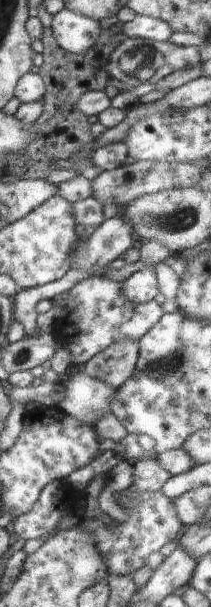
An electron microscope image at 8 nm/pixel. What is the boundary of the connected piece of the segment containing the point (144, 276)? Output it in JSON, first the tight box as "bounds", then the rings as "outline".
{"bounds":[119,268,159,304],"outline":[[[145,268],[122,281],[119,291],[130,303],[140,304],[153,301],[159,294],[157,273],[153,268]]]}

